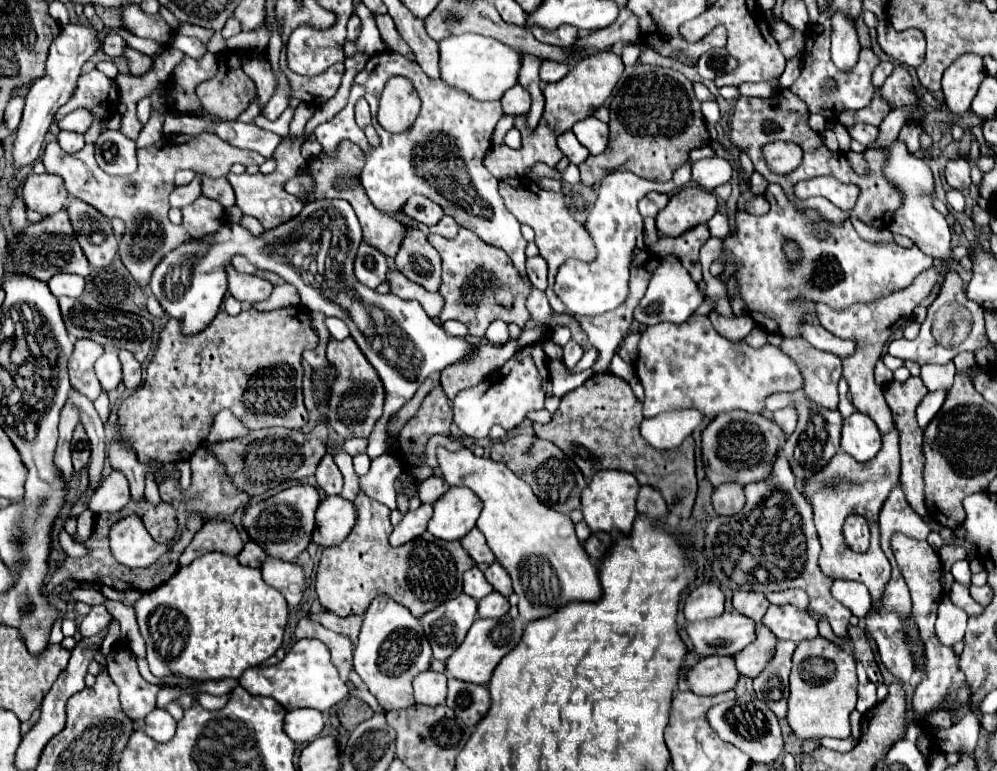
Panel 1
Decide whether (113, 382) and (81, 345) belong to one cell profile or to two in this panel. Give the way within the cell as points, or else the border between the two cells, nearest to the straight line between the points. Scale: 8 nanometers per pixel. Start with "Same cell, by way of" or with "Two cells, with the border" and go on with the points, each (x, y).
Two cells, with the border (104, 390), (95, 373), (94, 364), (103, 355), (105, 349)

